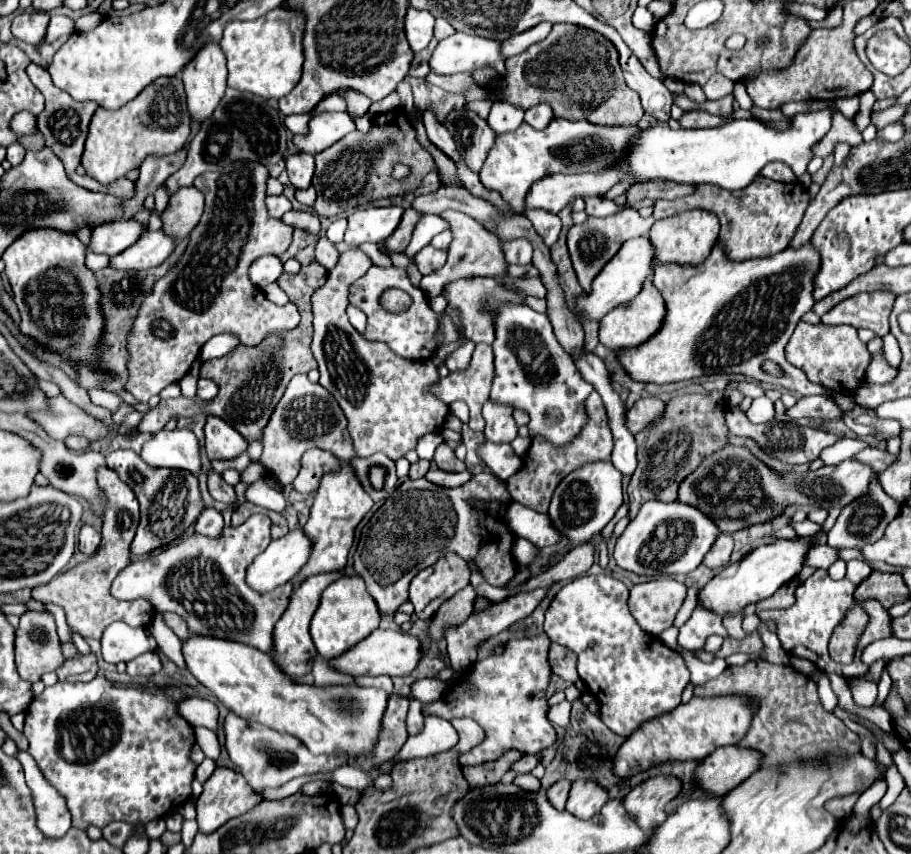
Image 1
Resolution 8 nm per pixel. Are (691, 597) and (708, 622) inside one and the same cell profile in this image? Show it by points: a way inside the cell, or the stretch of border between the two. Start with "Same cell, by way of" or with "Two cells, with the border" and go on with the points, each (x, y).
Two cells, with the border (679, 629), (690, 619), (690, 615), (698, 606)

